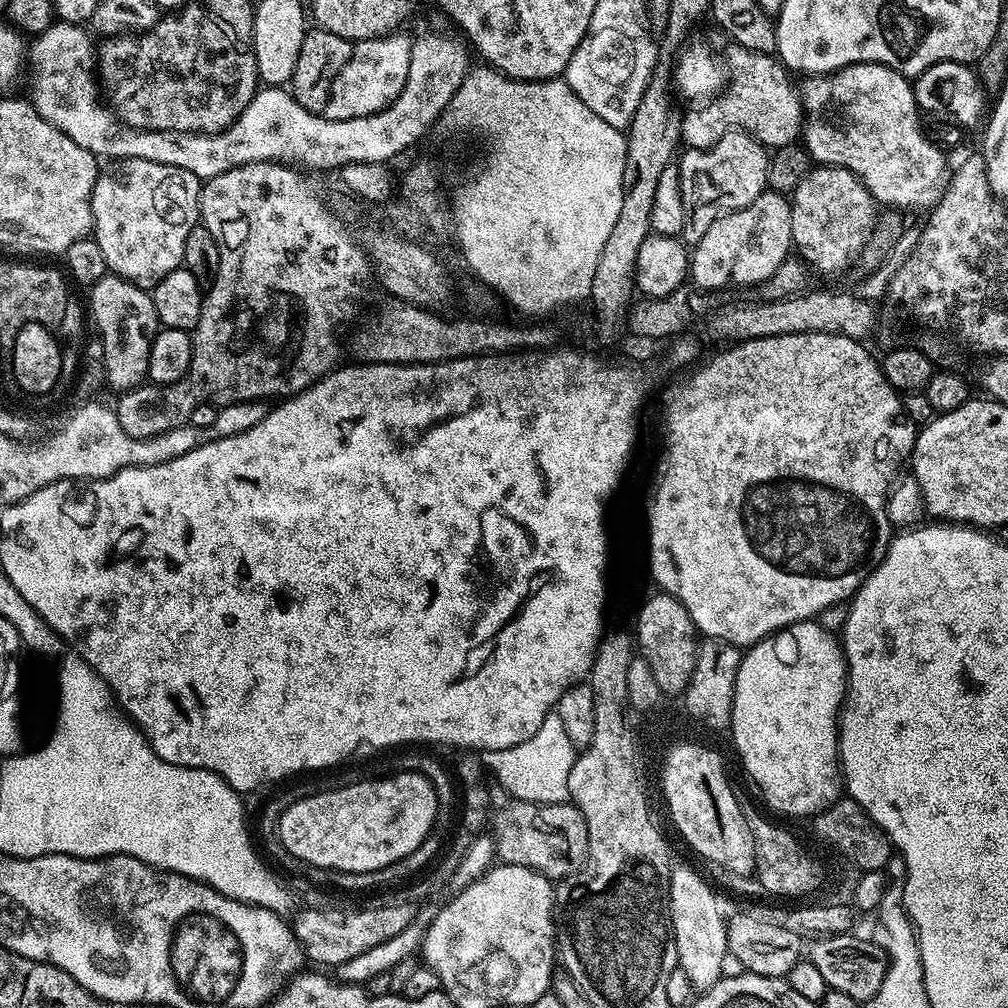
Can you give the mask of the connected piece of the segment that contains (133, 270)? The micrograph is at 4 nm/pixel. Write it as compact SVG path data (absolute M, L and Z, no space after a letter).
M130 158L109 163L109 168L99 173L92 191L92 227L94 239L102 246L109 273L121 276L134 286L151 290L175 268L184 263L186 234L200 220L200 190L202 181L178 166L166 166L162 162L146 162L142 158Z

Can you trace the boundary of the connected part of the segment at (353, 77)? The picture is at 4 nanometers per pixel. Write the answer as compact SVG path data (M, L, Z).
M404 34L355 41L350 62L346 62L346 66L342 66L342 74L334 78L323 115L329 120L362 118L373 116L375 112L393 104L402 86L406 86L406 70L410 70L411 53L412 40L404 37Z

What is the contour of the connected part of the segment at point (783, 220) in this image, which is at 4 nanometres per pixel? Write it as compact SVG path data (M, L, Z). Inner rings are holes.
M766 190L762 194L758 194L758 198L754 198L754 202L750 202L750 206L742 206L733 212L727 212L725 216L719 216L714 222L710 222L710 230L706 230L706 234L702 234L702 238L691 249L690 252L690 278L696 286L702 290L721 290L726 284L752 284L759 285L760 281L768 280L778 270L778 266L782 266L784 260L789 259L790 253L793 251L792 243L792 206L789 197L782 192L774 192Z

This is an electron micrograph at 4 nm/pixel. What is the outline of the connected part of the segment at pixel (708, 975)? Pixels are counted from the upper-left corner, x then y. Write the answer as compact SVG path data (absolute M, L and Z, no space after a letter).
M673 867L670 878L668 914L672 918L672 933L676 943L678 966L686 970L697 993L708 992L721 980L721 961L728 954L728 921L720 909L712 888L692 868Z

